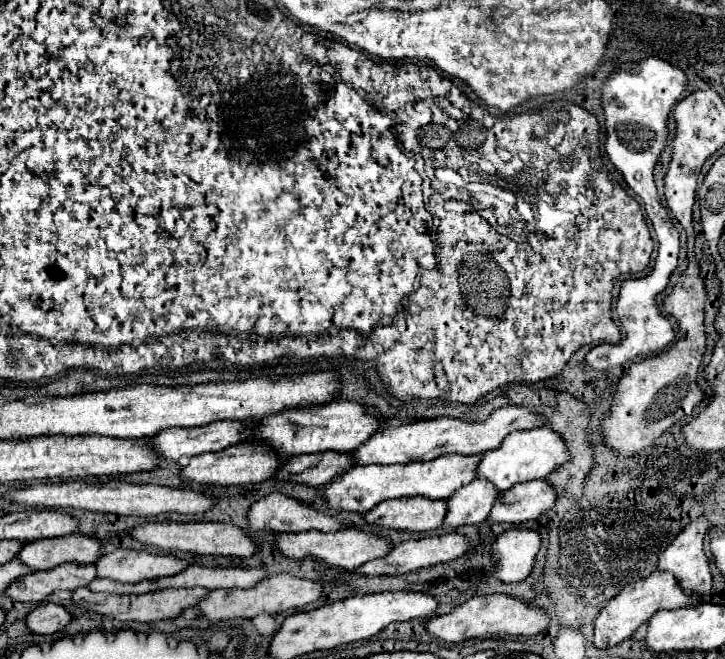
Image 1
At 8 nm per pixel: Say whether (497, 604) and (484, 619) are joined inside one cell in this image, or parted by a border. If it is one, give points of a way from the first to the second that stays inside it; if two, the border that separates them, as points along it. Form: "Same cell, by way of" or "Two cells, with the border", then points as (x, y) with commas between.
Same cell, by way of (495, 616)

